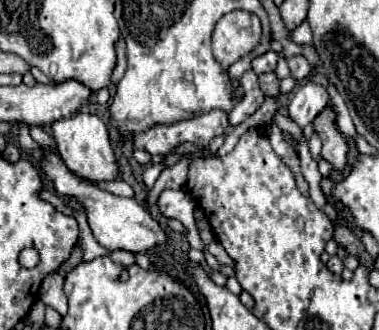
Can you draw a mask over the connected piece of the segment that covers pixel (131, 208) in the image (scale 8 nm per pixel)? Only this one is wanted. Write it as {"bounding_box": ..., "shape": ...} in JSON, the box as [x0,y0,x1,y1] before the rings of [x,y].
{"bounding_box":[41,149,167,253],"shape":[[[45,149],[45,161],[41,163],[41,171],[45,175],[45,179],[49,179],[55,187],[57,193],[65,195],[65,197],[77,197],[85,209],[87,209],[87,219],[89,219],[89,227],[97,239],[97,243],[109,251],[113,249],[127,249],[131,253],[147,253],[149,249],[155,249],[159,245],[165,245],[167,237],[165,231],[161,229],[161,225],[157,221],[153,221],[153,217],[149,215],[149,211],[139,205],[135,199],[127,199],[127,197],[119,197],[113,195],[109,191],[103,191],[95,185],[83,183],[79,181],[61,161],[61,157],[57,157],[55,153]]]}

